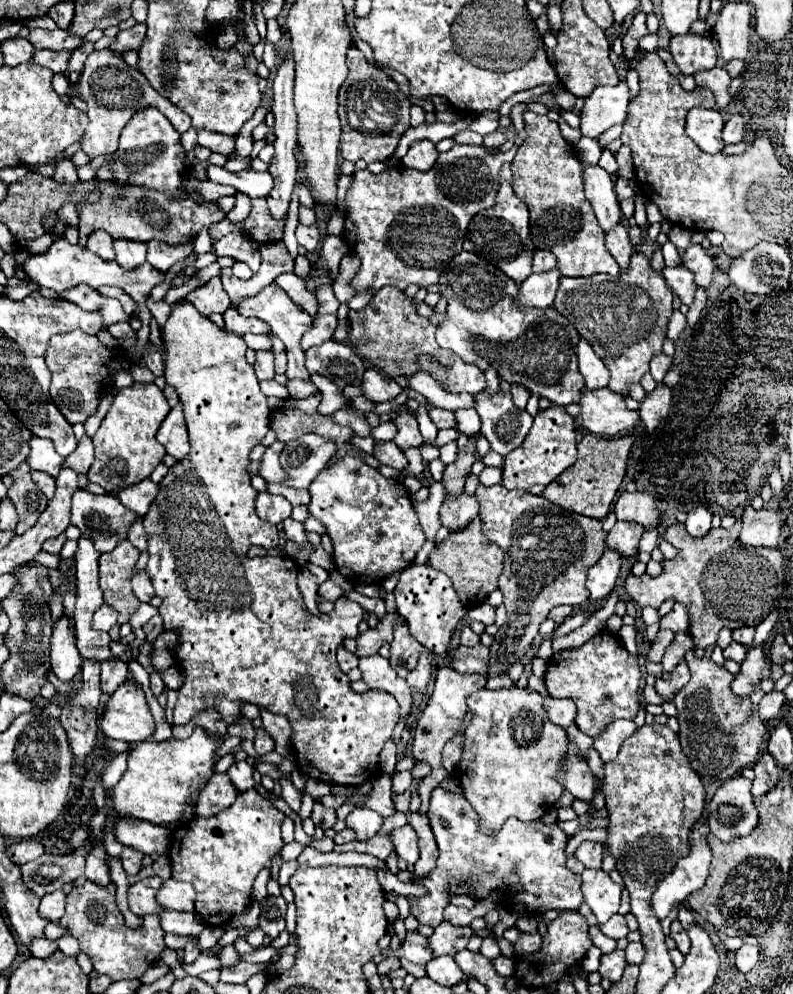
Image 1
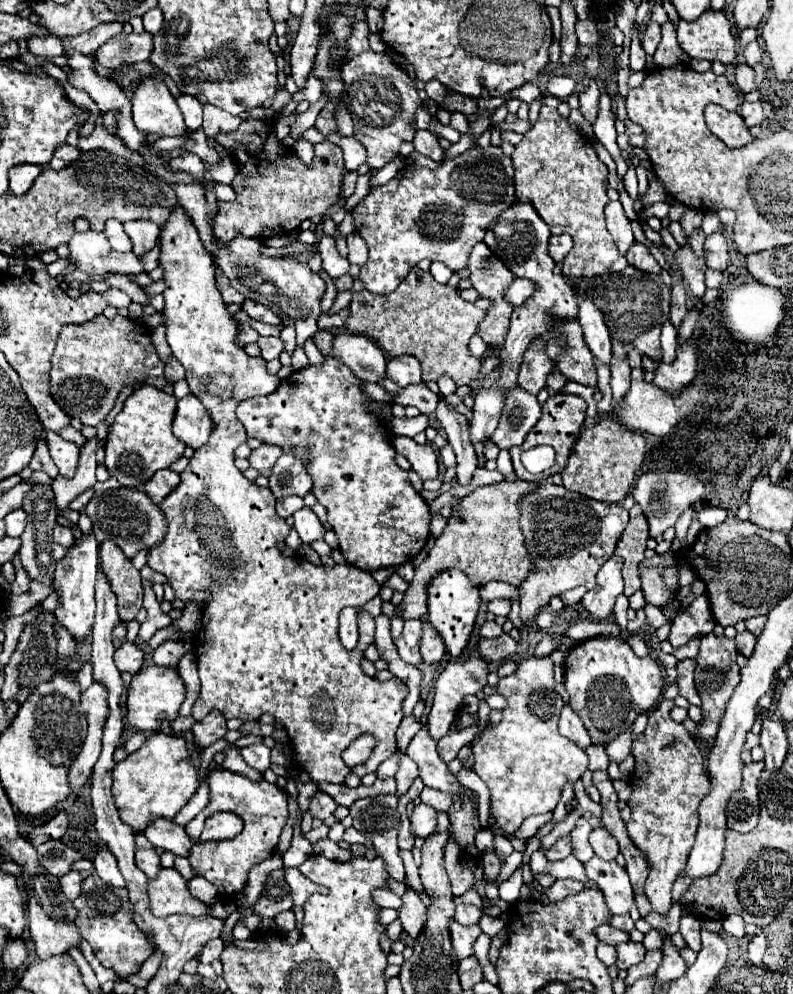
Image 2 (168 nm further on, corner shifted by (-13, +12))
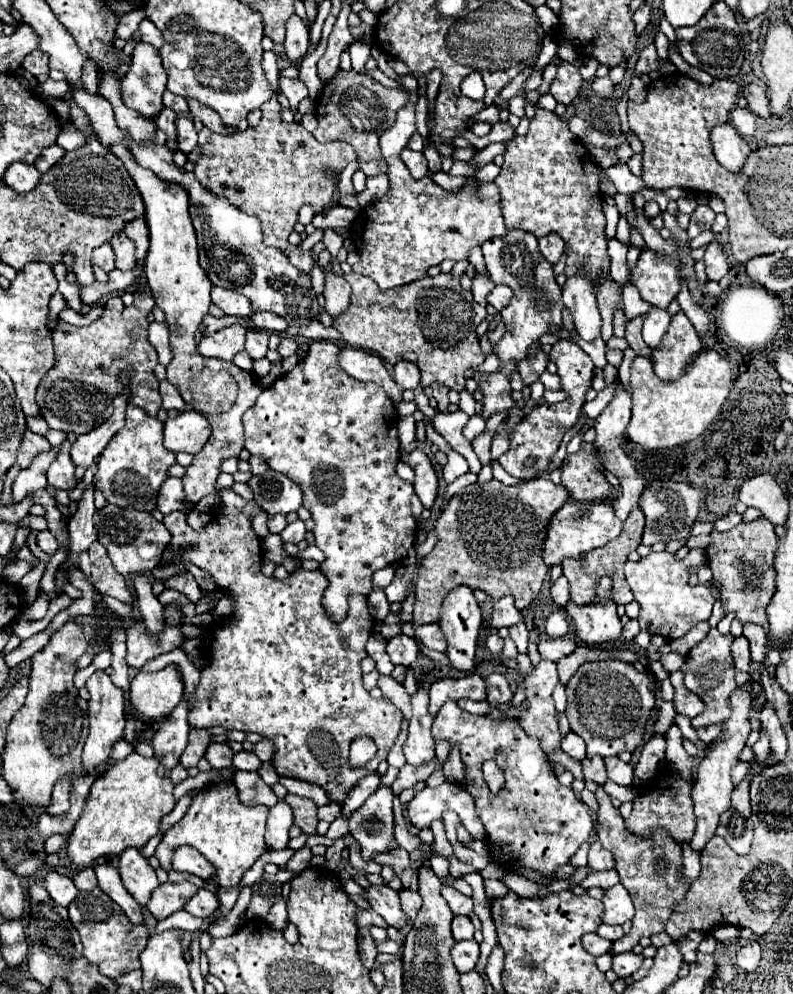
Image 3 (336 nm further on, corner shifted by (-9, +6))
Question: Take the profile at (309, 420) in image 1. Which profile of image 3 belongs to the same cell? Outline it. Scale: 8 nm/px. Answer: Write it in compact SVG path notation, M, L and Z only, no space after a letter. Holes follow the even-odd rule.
M313 341L311 343L311 351L307 353L307 357L303 361L299 361L293 371L285 373L273 385L269 385L257 397L255 405L245 411L245 415L243 415L243 427L245 427L245 449L251 455L263 457L273 471L279 471L279 473L287 475L303 491L303 505L305 505L305 509L311 511L311 517L315 521L313 535L315 535L317 547L325 553L325 561L319 565L321 571L325 571L325 575L329 577L329 587L325 591L323 603L329 609L329 613L333 615L333 619L339 621L339 619L345 617L345 611L347 611L347 607L341 607L341 603L345 603L351 593L369 595L373 589L372 577L375 571L383 569L383 567L389 567L389 565L395 565L395 563L399 563L399 561L403 561L407 557L409 549L415 547L415 535L417 535L419 525L417 525L417 519L411 513L413 485L407 483L407 481L403 481L395 473L395 465L399 461L399 439L397 439L397 429L395 429L395 425L397 425L397 411L393 407L393 401L389 401L387 395L385 395L385 391L381 391L381 387L377 387L375 383L361 383L361 381L349 377L345 371L341 371L341 367L337 363L337 351L339 351L337 343L331 343L331 341Z

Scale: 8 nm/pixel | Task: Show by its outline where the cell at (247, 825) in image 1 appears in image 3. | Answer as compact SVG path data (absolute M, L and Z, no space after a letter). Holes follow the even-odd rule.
M223 781L219 785L209 785L201 789L187 815L175 823L161 839L155 855L161 867L171 869L171 853L177 845L193 845L213 867L215 875L209 879L217 887L237 887L241 877L251 865L267 851L265 845L265 823L269 817L269 807L265 805L243 805L239 801L239 791L233 781Z

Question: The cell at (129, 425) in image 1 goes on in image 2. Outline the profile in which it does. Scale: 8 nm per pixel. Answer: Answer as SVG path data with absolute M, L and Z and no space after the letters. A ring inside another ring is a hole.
M149 385L139 387L125 399L115 425L107 435L105 447L105 467L109 475L119 481L121 487L141 489L159 469L169 469L173 461L183 457L185 443L171 433L175 403L177 399L173 395L157 391Z

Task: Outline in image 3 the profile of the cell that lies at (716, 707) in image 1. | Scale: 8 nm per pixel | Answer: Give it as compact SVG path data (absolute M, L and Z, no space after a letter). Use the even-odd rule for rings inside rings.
M711 629L709 635L703 639L703 643L689 651L687 661L681 667L681 671L685 673L685 687L689 691L693 691L697 697L701 697L701 701L705 703L703 715L697 715L695 719L691 719L693 727L707 727L713 723L721 723L721 719L725 719L725 715L731 714L727 707L727 699L729 699L731 691L737 687L735 665L731 659L731 643L733 643L731 633L721 635L717 629Z

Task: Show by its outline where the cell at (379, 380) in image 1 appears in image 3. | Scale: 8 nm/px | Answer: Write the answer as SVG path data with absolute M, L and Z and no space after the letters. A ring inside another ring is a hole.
M401 361L393 369L393 379L401 389L415 389L419 383L419 371L413 363Z

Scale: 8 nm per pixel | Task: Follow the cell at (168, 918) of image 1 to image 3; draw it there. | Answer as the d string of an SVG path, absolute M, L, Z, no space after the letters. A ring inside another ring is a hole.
M187 881L161 883L153 891L153 895L147 903L147 909L153 913L155 919L165 919L175 911L181 911L187 905L187 901L195 895L195 891L197 891L197 887Z

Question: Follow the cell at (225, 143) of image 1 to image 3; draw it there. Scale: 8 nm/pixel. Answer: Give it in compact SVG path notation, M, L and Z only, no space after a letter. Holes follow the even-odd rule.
M187 101L187 103L189 103L189 111L191 111L195 117L199 117L201 123L203 123L207 129L211 129L213 133L219 133L219 135L231 135L231 133L237 131L237 127L225 125L225 123L221 121L221 117L219 117L213 109L209 109L209 107L205 107L205 105L197 103L197 101Z

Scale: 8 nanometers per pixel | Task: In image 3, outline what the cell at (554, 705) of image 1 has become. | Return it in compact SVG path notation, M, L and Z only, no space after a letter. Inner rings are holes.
M569 731L569 733L561 739L561 749L563 749L569 757L573 757L573 759L577 759L577 761L581 761L581 759L585 757L585 741L581 741L579 735L573 735L573 731Z

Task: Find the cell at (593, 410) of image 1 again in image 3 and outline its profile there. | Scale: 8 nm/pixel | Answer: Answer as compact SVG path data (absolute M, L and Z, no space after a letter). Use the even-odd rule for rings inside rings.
M703 351L689 365L689 371L685 371L685 375L679 381L661 381L653 373L649 359L637 357L631 365L629 387L631 387L631 395L633 395L633 415L631 415L631 421L627 425L629 439L639 443L645 449L675 447L675 445L681 445L685 441L693 441L695 437L699 437L711 425L711 421L717 417L717 413L719 413L721 405L725 403L727 393L731 389L731 369L729 369L729 363L719 357L717 351Z

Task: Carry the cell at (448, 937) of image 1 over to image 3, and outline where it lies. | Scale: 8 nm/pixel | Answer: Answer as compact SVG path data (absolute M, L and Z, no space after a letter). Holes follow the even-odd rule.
M475 939L457 941L451 947L451 957L453 957L453 963L455 963L459 973L471 971L475 967L475 963L477 963L477 957L479 957L479 943Z

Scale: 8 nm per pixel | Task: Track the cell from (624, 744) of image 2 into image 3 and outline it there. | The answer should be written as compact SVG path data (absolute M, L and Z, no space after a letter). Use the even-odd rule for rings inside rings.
M607 757L605 765L607 765L607 775L611 781L625 785L625 787L633 783L633 769L629 763L621 761L619 757Z

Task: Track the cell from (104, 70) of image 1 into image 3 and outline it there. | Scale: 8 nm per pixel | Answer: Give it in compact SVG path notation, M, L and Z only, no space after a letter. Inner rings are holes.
M183 113L177 115L177 139L179 139L179 151L191 153L197 147L197 131L193 125L193 115Z

